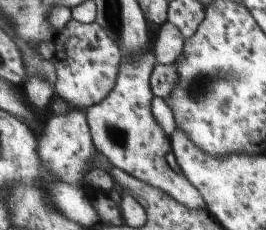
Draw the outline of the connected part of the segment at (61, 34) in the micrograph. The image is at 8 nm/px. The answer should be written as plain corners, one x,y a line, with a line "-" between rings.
74,19
65,29
58,31
54,42
56,54
53,61
58,67
57,96
82,110
100,104
117,85
122,64
119,46
97,22
83,25

